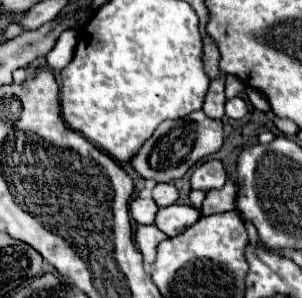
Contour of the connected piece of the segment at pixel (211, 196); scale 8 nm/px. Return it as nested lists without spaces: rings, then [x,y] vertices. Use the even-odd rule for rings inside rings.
[[[227,180],[223,188],[207,192],[203,206],[201,206],[201,214],[211,216],[211,214],[235,210],[235,194],[237,194],[237,188],[235,188],[233,180]]]

